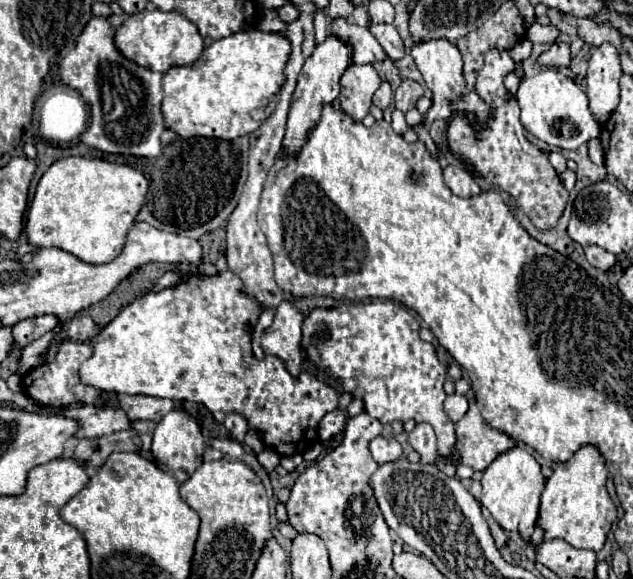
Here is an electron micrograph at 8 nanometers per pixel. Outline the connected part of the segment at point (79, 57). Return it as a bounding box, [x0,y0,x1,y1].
[60,17,164,155]

